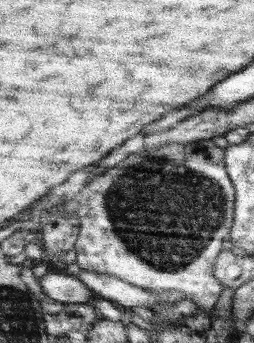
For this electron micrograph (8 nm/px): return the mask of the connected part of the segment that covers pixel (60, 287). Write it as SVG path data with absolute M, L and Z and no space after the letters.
M49 271L38 281L45 297L63 305L90 304L93 298L93 293L73 275Z

